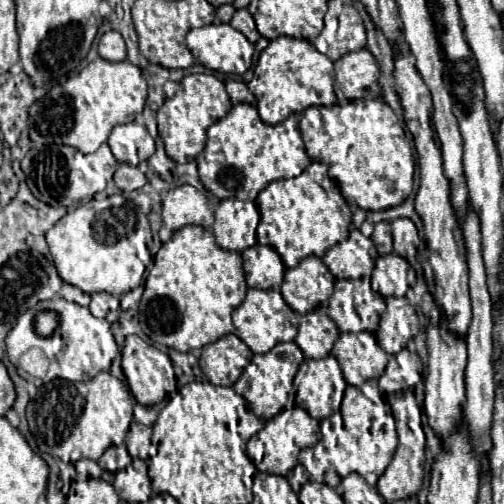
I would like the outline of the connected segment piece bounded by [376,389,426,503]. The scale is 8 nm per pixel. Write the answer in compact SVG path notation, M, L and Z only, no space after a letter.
M412 389L400 391L395 394L391 402L392 415L396 419L396 431L398 431L398 449L394 453L392 463L388 465L388 469L382 473L382 477L378 479L378 493L388 501L396 501L396 499L408 499L412 495L416 495L422 487L422 479L424 479L425 464L425 444L426 437L422 425L422 413L420 407L414 399Z

